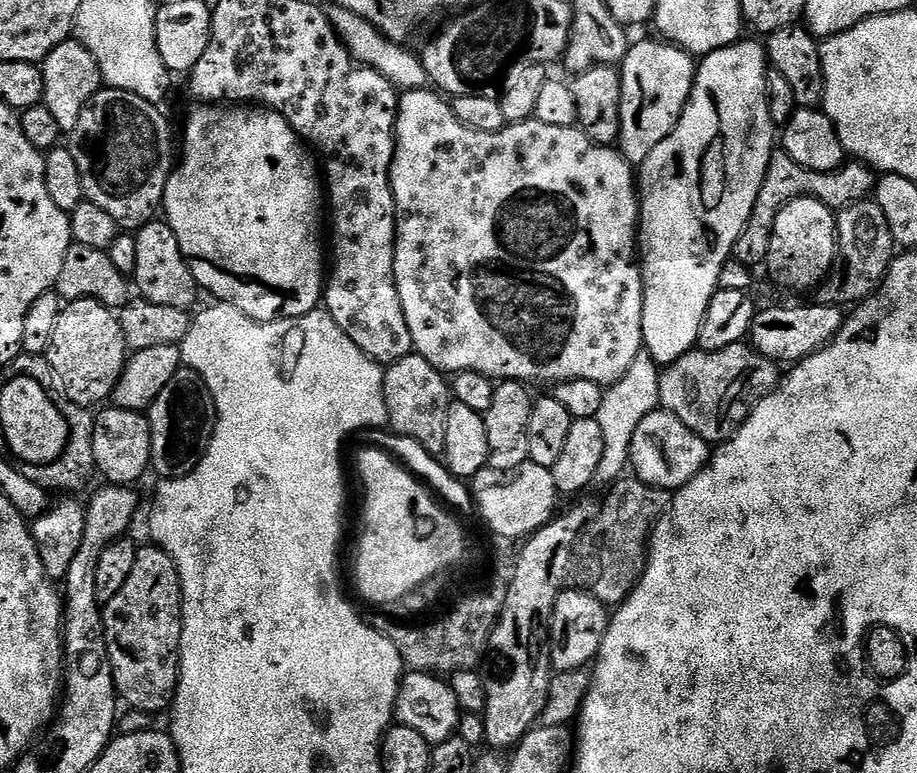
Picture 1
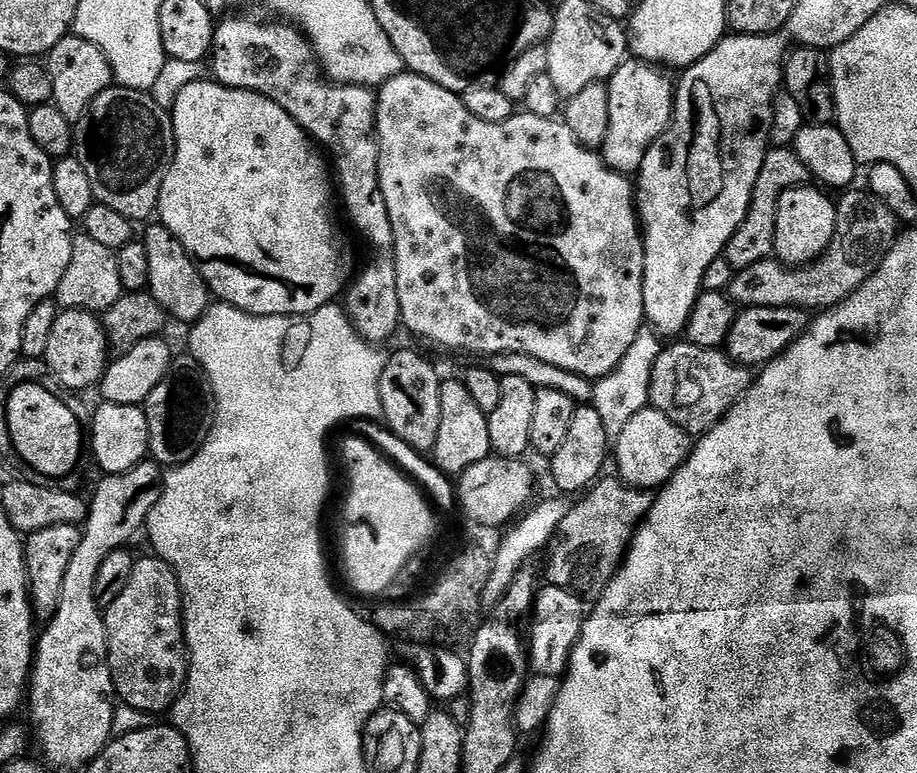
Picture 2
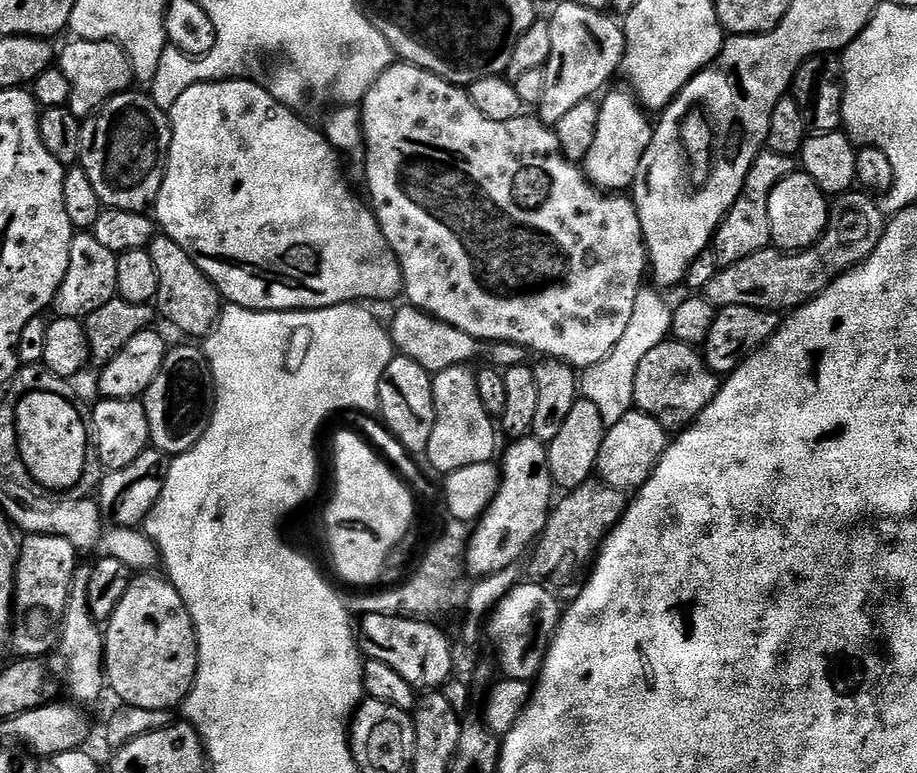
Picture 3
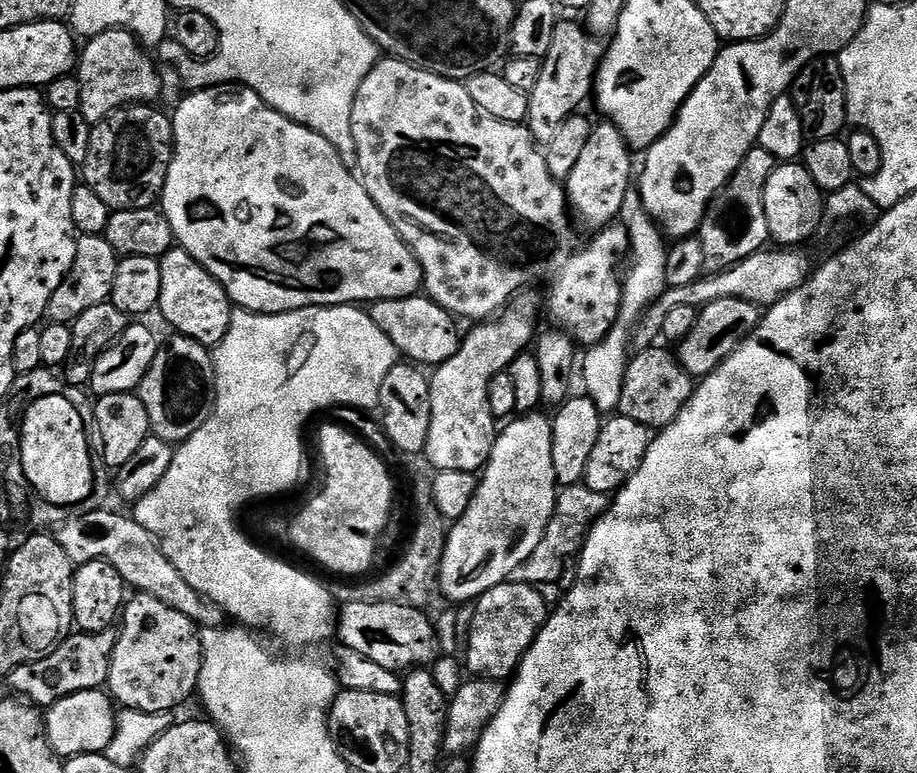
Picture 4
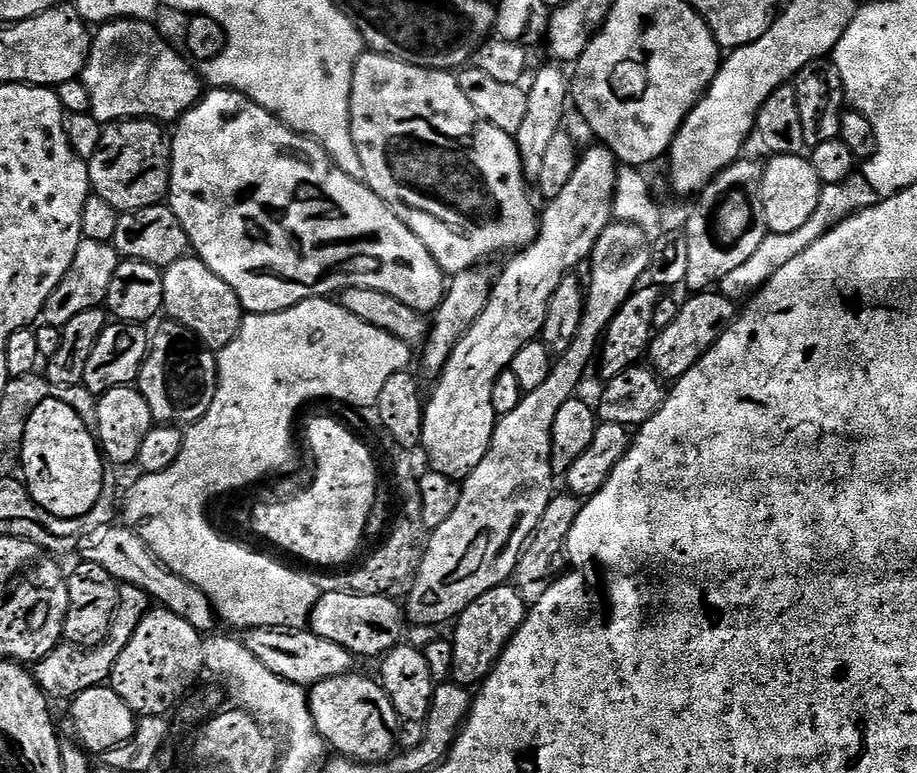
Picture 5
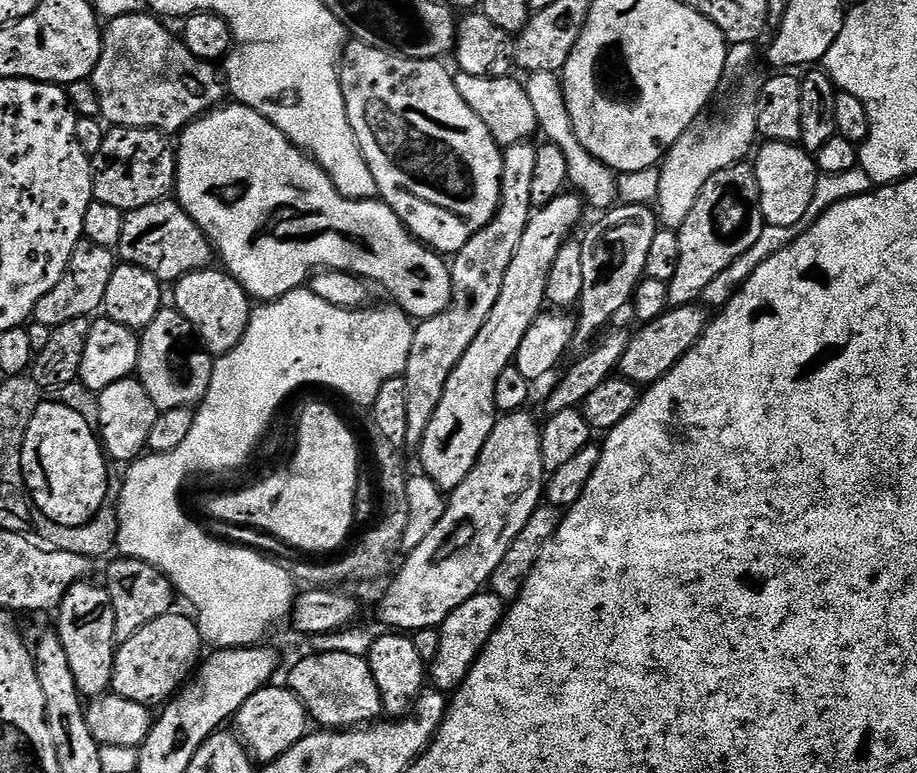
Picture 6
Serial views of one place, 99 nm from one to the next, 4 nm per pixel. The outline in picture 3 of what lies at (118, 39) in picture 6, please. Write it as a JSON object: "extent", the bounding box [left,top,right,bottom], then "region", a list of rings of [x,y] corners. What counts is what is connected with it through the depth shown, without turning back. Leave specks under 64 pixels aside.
{"extent":[58,40,134,118],"region":[[[82,40],[71,41],[58,52],[58,67],[66,74],[68,83],[67,108],[81,118],[87,118],[100,108],[112,96],[119,92],[127,92],[133,87],[134,77],[132,63],[126,53],[113,40]]]}

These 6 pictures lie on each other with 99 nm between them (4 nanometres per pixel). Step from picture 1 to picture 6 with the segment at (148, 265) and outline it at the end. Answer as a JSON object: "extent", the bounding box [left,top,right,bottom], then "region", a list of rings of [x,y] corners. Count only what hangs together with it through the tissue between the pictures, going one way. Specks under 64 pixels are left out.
{"extent":[174,266,254,358],"region":[[[209,266],[186,274],[181,280],[175,281],[174,288],[174,306],[182,314],[182,318],[190,322],[193,333],[204,351],[214,358],[219,358],[234,350],[238,342],[242,342],[242,334],[246,334],[254,304],[235,276],[229,276],[227,271],[219,267]]]}

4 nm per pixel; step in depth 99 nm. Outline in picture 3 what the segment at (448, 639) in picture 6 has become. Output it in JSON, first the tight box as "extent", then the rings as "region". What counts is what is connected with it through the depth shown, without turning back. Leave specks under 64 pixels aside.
{"extent":[486,582,562,681],"region":[[[517,582],[492,609],[486,624],[487,635],[492,635],[492,644],[498,652],[500,668],[509,680],[535,681],[544,669],[544,660],[560,628],[562,604],[540,582]]]}

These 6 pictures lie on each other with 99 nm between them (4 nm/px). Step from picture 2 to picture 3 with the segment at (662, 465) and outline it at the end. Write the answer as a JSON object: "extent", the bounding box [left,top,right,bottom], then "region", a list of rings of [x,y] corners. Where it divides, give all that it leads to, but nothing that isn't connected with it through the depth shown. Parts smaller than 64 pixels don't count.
{"extent":[595,410,670,493],"region":[[[639,410],[626,413],[617,425],[609,427],[604,433],[602,450],[598,450],[595,475],[603,483],[627,493],[628,488],[638,490],[650,478],[658,466],[662,454],[670,443],[669,433],[652,416]]]}

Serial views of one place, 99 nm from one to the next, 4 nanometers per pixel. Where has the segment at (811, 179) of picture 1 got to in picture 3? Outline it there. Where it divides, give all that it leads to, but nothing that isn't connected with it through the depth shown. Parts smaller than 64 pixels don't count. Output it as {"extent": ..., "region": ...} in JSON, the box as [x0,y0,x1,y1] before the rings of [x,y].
{"extent":[714,150,798,266],"region":[[[764,150],[754,158],[750,166],[750,174],[746,174],[744,189],[734,202],[734,206],[726,214],[726,218],[716,231],[714,251],[718,262],[723,266],[742,262],[755,252],[761,252],[763,248],[772,244],[772,231],[770,230],[770,194],[774,194],[774,186],[782,182],[791,172],[797,171],[798,164],[793,157],[774,154]]]}

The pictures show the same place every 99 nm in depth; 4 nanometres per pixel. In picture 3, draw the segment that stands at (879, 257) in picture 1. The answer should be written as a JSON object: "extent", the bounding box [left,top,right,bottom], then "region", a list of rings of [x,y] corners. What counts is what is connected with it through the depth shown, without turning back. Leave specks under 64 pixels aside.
{"extent":[702,191,886,310],"region":[[[867,191],[841,192],[831,201],[828,225],[818,243],[800,252],[781,252],[779,248],[769,246],[742,258],[742,262],[725,264],[718,274],[714,274],[702,295],[717,310],[730,306],[795,310],[826,290],[826,286],[834,283],[843,272],[849,272],[868,260],[870,254],[874,254],[885,227],[886,214]]]}

